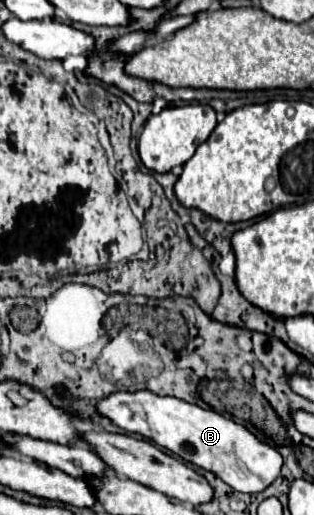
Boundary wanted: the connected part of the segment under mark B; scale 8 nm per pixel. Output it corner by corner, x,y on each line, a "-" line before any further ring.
148,390
114,392
102,400
96,400
94,408
100,416
106,416
118,428
140,434
180,456
182,460
214,472
238,492
262,492
280,474
282,456
272,444
256,438
248,428
236,424
230,418
224,418
214,410
204,410
172,396
156,396

